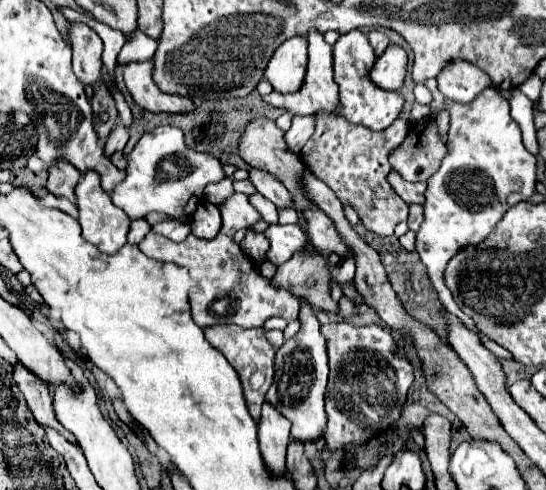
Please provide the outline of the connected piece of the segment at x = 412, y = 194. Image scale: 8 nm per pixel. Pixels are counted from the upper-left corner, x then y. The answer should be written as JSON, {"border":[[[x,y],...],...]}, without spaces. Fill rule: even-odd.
{"border":[[[391,170],[389,172],[389,178],[387,178],[387,182],[389,182],[389,186],[395,190],[395,194],[397,196],[401,196],[407,204],[413,204],[413,202],[417,202],[417,204],[423,204],[425,202],[425,182],[405,182],[403,178],[401,178],[401,174],[397,174],[395,170]]]}

